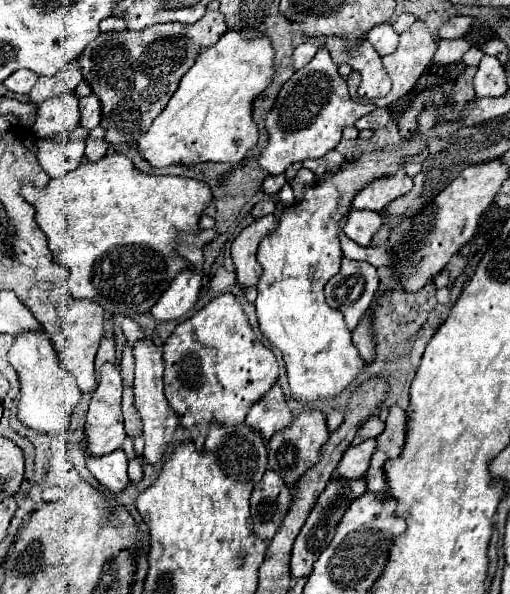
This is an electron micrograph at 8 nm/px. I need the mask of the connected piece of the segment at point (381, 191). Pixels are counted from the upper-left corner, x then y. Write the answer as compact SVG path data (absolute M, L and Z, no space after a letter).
M401 168L395 176L391 176L391 180L377 180L375 184L369 184L361 192L357 192L357 196L353 198L353 208L381 212L391 200L409 192L411 186L413 180Z

